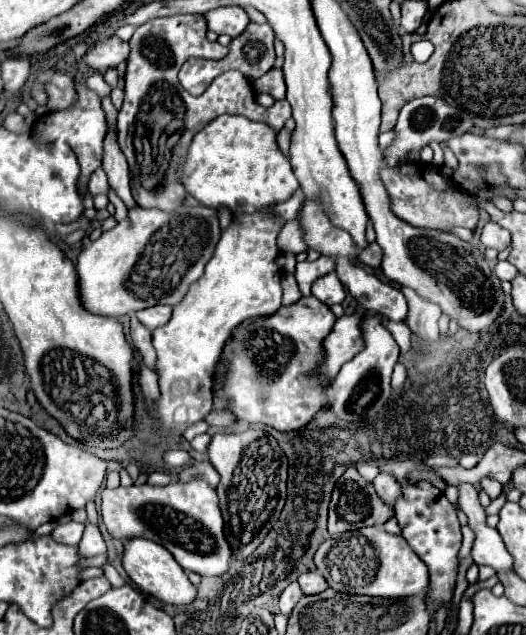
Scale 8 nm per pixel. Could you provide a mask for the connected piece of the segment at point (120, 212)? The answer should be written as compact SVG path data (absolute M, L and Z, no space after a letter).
M109 188L108 192L108 199L109 201L115 206L115 219L120 222L126 218L128 210L124 205L123 201L116 195L112 188Z

